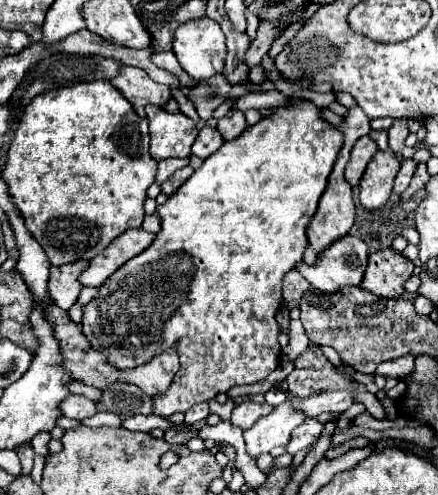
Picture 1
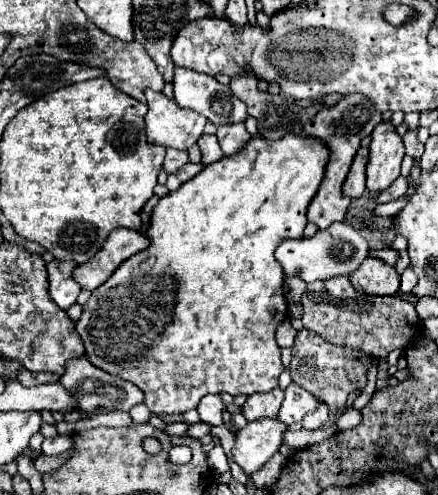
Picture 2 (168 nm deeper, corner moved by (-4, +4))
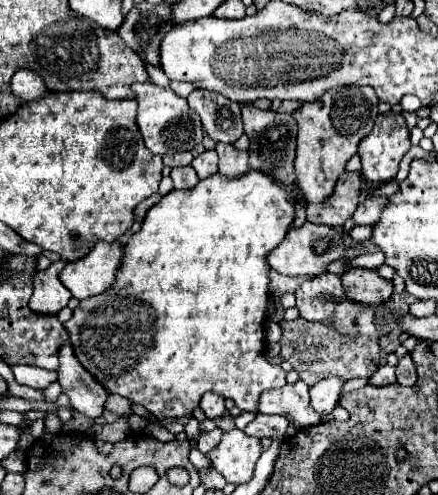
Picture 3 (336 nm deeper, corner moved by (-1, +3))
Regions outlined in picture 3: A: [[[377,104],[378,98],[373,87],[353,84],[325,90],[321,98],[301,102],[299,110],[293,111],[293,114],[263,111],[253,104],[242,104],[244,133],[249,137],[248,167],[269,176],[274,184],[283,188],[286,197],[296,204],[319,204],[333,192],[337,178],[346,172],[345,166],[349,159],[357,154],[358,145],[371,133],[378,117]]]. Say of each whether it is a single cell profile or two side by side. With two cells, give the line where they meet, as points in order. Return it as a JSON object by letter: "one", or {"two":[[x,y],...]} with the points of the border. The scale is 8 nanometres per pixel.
{"A":{"two":[[292,114],[293,120],[296,123],[293,168],[298,184],[304,192],[306,203]]}}

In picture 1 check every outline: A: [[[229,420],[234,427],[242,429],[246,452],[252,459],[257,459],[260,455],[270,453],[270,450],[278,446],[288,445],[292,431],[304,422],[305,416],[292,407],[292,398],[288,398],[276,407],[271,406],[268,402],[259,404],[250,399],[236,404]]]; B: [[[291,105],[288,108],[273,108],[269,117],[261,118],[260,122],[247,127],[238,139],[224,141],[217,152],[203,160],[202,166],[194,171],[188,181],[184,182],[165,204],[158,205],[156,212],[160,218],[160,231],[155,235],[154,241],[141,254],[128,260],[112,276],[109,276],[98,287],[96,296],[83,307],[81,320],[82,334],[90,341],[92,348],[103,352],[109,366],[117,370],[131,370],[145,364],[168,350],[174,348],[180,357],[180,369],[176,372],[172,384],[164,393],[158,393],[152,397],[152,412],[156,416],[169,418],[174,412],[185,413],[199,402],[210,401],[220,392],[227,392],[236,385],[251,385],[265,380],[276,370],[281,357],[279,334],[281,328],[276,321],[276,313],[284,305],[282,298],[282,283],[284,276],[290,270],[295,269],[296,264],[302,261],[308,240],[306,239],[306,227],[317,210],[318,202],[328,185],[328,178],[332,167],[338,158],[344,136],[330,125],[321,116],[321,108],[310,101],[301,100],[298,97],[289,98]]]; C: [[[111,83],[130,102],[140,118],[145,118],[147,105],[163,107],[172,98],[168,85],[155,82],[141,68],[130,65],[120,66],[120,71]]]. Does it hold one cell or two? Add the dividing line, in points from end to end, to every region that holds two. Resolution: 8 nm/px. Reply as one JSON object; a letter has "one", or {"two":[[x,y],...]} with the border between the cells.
{"A":{"two":[[275,407],[259,418],[243,431]]},"B":"one","C":"one"}

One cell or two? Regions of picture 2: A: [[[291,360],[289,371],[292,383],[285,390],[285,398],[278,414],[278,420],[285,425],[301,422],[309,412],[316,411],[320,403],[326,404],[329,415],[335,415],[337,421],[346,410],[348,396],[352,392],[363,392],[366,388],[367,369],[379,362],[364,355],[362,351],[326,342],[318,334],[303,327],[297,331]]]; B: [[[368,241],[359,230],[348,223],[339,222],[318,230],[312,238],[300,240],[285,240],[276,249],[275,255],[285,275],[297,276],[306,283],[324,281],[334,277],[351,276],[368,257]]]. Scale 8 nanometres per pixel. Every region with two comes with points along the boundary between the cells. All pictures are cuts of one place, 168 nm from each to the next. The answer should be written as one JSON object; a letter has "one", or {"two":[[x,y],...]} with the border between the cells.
{"A":{"two":[[292,383],[300,385],[321,402]]},"B":"one"}

